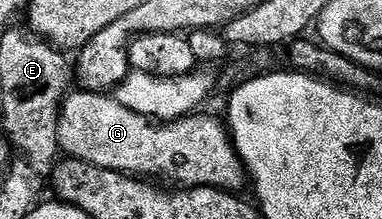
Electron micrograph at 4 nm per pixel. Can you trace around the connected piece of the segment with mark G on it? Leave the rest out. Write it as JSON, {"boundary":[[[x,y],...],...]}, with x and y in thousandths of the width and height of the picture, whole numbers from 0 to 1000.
{"boundary":[[[194,411],[162,461],[162,516],[152,543],[152,671],[186,731],[217,731],[272,776],[325,785],[353,813],[403,813],[427,804],[458,822],[466,849],[510,858],[579,858],[586,877],[620,881],[623,858],[647,854],[649,790],[634,753],[613,644],[602,630],[594,571],[579,543],[510,521],[484,548],[406,557],[314,484],[306,447],[264,420]]]}

